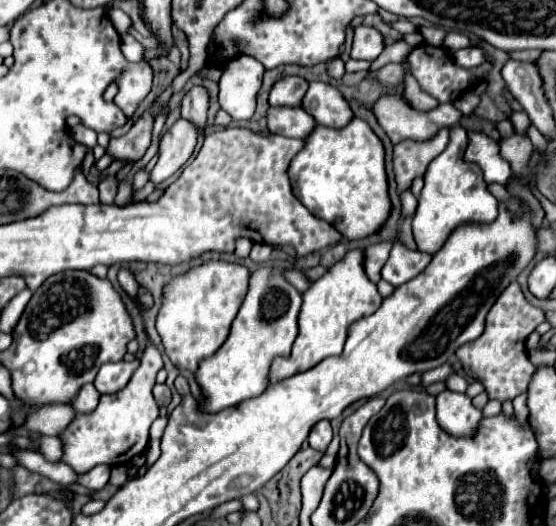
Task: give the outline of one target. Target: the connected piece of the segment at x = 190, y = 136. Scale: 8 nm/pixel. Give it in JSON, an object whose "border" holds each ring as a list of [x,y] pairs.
{"border":[[[178,119],[162,135],[158,147],[158,161],[150,175],[152,183],[162,183],[190,159],[198,135],[200,135],[200,127],[192,127],[192,123],[188,123],[186,119]]]}

